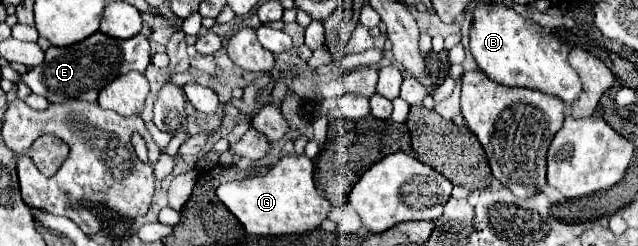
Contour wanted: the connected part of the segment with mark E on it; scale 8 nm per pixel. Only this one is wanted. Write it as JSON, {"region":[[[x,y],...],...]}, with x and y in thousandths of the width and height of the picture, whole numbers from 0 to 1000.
{"region":[[[150,130],[141,154],[103,195],[78,187],[72,203],[69,252],[44,285],[34,309],[34,333],[53,382],[69,390],[75,415],[103,415],[110,398],[150,415],[157,366],[188,301],[197,301],[204,285],[226,293],[235,252],[232,236],[235,236],[235,171],[226,138],[213,138],[210,154],[201,163],[182,163],[160,130]]]}

